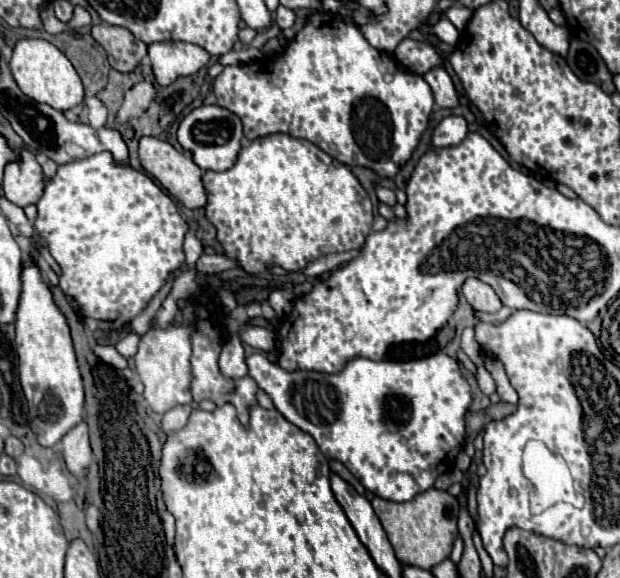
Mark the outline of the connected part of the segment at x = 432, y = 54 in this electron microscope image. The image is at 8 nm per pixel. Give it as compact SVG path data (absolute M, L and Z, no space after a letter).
M412 38L402 40L396 46L394 56L398 58L398 62L402 66L406 66L412 74L418 74L418 76L426 74L428 70L432 70L434 66L440 66L444 62L432 44L416 42Z

